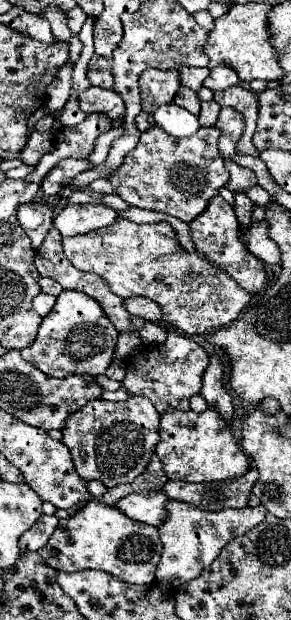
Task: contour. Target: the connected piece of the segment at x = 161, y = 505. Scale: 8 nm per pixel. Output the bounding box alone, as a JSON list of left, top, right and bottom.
[116,491,168,525]

